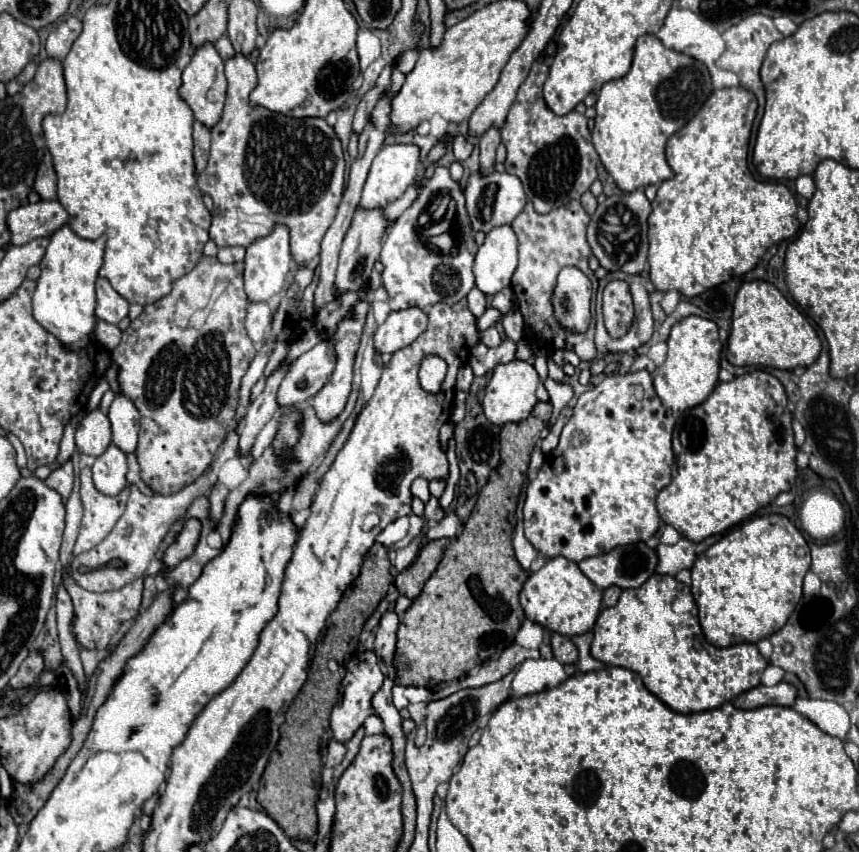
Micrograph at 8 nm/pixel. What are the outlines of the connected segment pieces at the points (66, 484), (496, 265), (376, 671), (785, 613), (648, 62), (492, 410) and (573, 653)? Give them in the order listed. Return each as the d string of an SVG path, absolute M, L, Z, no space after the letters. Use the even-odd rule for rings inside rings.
M68 461L60 469L56 469L56 473L52 473L44 483L48 487L56 489L62 495L62 499L66 501L68 495L70 495L70 491L72 491L72 481L74 481L74 473L72 473L72 463Z
M508 225L496 227L486 235L474 261L476 287L486 297L510 287L510 279L516 271L516 247L516 235Z
M362 651L348 661L346 677L342 681L342 699L340 699L340 703L334 705L332 717L330 717L330 727L332 727L332 733L334 733L336 741L346 743L362 727L366 717L374 715L374 709L372 709L370 701L372 701L374 693L382 687L382 681L384 681L384 675L378 667L378 659L376 659L374 651Z
M784 515L754 517L730 533L726 533L720 541L708 547L691 568L690 589L694 601L698 605L698 617L708 643L716 647L730 647L740 641L758 643L762 637L772 635L782 629L788 621L790 613L802 599L802 579L810 569L810 549L802 533L788 521Z
M642 35L636 41L630 71L620 79L608 81L598 92L596 102L598 115L594 119L596 125L592 131L592 143L600 155L602 165L622 191L636 191L640 187L672 179L674 173L666 161L664 145L672 133L676 133L696 115L696 111L704 105L710 93L712 93L712 81L706 67L700 61L692 59L690 55L664 47L660 39L656 39L654 35Z
M514 359L506 365L498 365L494 369L490 383L486 385L486 393L484 393L484 401L482 401L486 419L490 419L490 423L494 423L494 425L524 421L530 415L532 407L538 403L538 399L536 399L538 383L540 383L540 377L538 377L536 369L532 367L532 363Z
M552 633L552 653L554 653L554 659L558 659L562 665L578 661L576 645L570 641L570 637L564 637L558 633Z

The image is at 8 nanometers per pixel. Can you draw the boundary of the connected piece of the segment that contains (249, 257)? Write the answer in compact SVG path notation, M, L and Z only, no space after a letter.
M274 227L268 237L256 239L248 249L246 249L246 259L244 259L244 287L246 295L250 301L268 301L274 295L282 293L286 287L286 277L290 271L290 229L288 227Z

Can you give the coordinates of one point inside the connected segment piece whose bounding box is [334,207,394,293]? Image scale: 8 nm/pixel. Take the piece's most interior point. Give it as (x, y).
(363, 242)

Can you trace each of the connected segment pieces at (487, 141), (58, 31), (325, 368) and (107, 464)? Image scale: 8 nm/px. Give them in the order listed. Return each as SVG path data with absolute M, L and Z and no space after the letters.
M490 127L482 137L480 137L480 171L482 173L492 173L494 171L494 155L496 147L500 145L500 129Z
M68 17L66 21L58 23L56 29L46 39L46 51L50 57L64 59L78 35L82 33L82 21L78 17Z
M322 339L316 347L312 347L308 353L292 363L286 379L280 383L278 389L276 401L280 407L300 405L306 399L314 397L326 385L336 363L334 349L330 347L330 341Z
M108 445L108 449L96 457L92 465L94 485L104 495L118 495L126 487L126 453L118 447Z

